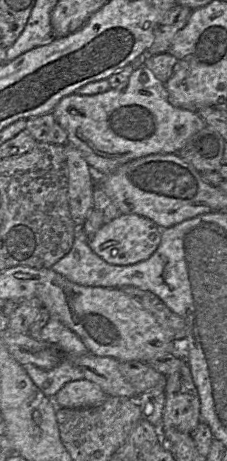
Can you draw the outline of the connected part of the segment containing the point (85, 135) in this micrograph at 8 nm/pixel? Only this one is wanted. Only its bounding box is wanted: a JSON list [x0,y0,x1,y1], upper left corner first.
[51,67,206,188]

